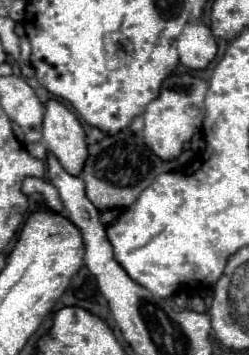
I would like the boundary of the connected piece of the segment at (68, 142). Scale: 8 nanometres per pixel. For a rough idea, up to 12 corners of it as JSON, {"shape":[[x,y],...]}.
{"shape":[[55,100],[45,104],[43,142],[71,176],[87,160],[83,126]]}

